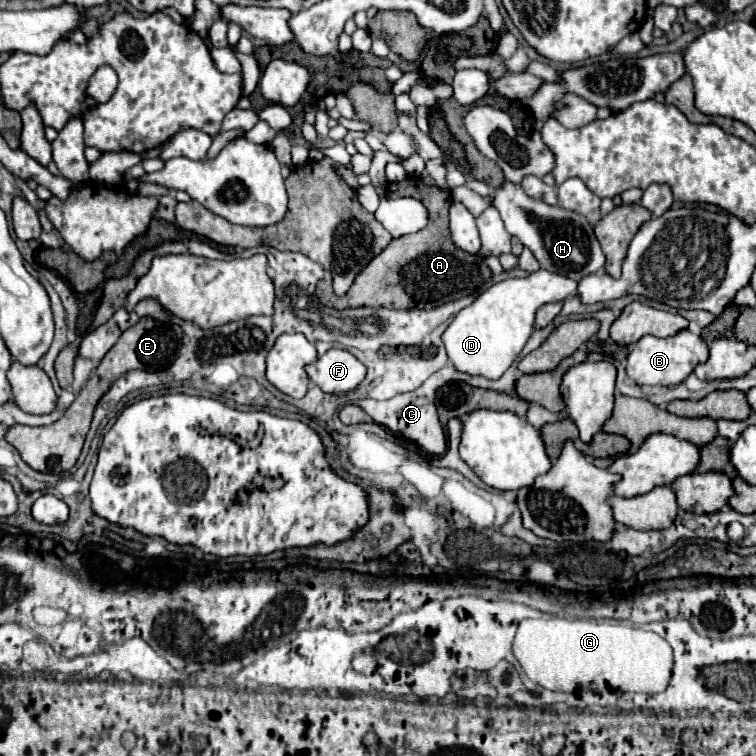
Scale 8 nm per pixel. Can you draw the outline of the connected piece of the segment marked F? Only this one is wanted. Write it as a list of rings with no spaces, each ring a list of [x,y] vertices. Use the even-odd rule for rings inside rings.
[[[331,348],[319,356],[309,368],[309,380],[315,382],[327,394],[351,392],[365,378],[367,368],[343,348]]]

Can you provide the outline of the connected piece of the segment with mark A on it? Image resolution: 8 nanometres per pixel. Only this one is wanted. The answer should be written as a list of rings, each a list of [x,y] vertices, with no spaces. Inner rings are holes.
[[[407,176],[403,182],[389,184],[387,196],[389,198],[409,196],[409,198],[421,200],[421,204],[429,212],[429,222],[423,230],[415,234],[407,234],[391,240],[391,244],[361,270],[351,290],[337,300],[335,308],[387,306],[397,310],[407,310],[407,308],[431,310],[449,300],[477,294],[483,288],[483,284],[491,278],[491,270],[485,266],[481,258],[459,250],[451,242],[449,226],[447,226],[451,196],[437,186],[427,186],[419,176]]]

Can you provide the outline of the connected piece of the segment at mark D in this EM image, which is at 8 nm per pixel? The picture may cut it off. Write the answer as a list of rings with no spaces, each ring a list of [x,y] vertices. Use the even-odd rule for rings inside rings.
[[[547,270],[533,272],[527,278],[505,278],[493,284],[469,306],[465,306],[443,332],[449,360],[459,372],[481,374],[491,380],[501,378],[533,334],[535,312],[539,310],[539,306],[559,302],[575,290],[575,280],[569,280],[567,276],[557,276]]]

